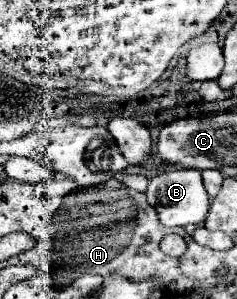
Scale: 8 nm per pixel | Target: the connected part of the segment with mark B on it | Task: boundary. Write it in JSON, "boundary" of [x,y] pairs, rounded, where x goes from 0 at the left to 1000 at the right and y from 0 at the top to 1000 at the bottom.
{"boundary":[[[730,569],[654,589],[620,629],[620,676],[654,696],[688,756],[789,756],[857,749],[882,709],[882,656],[848,609],[848,569]]]}

